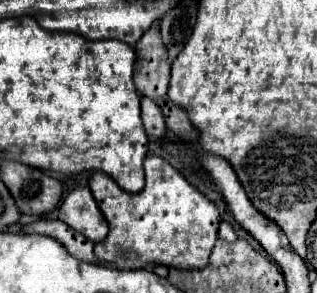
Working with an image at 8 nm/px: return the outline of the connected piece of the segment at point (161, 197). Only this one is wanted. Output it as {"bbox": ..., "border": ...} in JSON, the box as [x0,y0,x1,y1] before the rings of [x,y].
{"bbox":[89,154,219,270],"border":[[[148,154],[144,159],[143,167],[146,182],[145,188],[139,194],[121,190],[117,186],[117,182],[101,170],[93,172],[93,176],[89,178],[89,188],[111,228],[109,236],[101,244],[95,244],[95,252],[97,252],[99,260],[115,266],[119,270],[143,268],[147,264],[163,264],[163,266],[175,266],[175,268],[207,266],[209,254],[217,240],[217,228],[219,228],[219,210],[217,210],[215,202],[211,202],[193,184],[189,184],[187,178],[161,156]]]}

